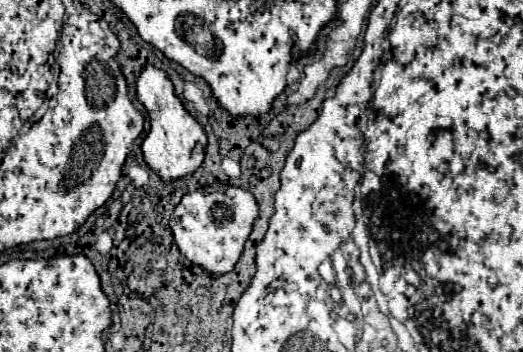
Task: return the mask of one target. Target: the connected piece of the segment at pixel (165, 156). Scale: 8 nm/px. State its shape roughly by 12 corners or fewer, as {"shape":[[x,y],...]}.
{"shape":[[144,66],[136,100],[150,116],[146,164],[172,182],[198,170],[208,144],[174,84]]}

